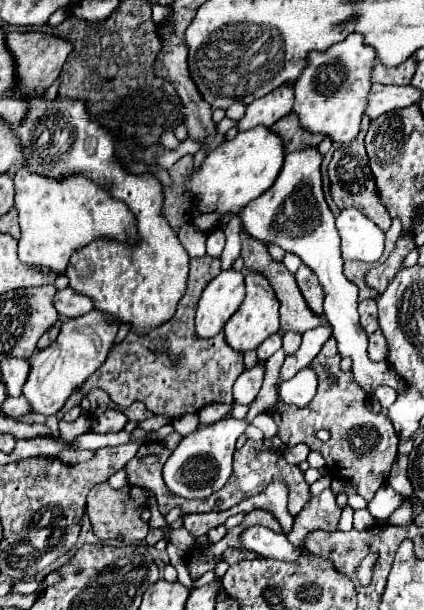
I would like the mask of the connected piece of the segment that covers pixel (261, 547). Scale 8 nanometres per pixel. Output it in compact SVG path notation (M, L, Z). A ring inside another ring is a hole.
M252 525L246 527L240 533L240 543L244 545L246 551L272 557L272 559L282 559L282 561L296 561L300 555L300 549L294 547L284 533L274 533L268 527L262 525Z

